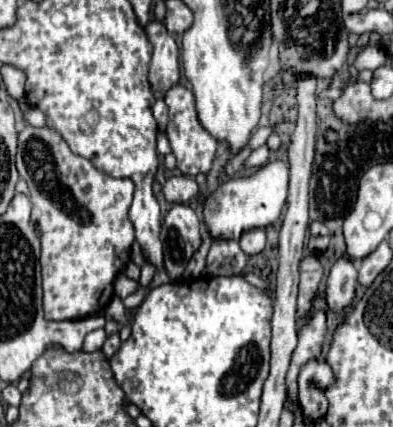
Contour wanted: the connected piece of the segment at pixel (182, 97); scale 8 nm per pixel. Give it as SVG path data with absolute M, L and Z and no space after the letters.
M177 84L173 86L167 96L165 96L165 104L169 106L169 124L167 124L167 138L171 142L171 150L177 158L177 168L187 174L187 176L197 176L207 174L211 170L215 152L219 148L219 140L213 138L199 122L197 118L197 110L195 110L195 96L189 88Z

